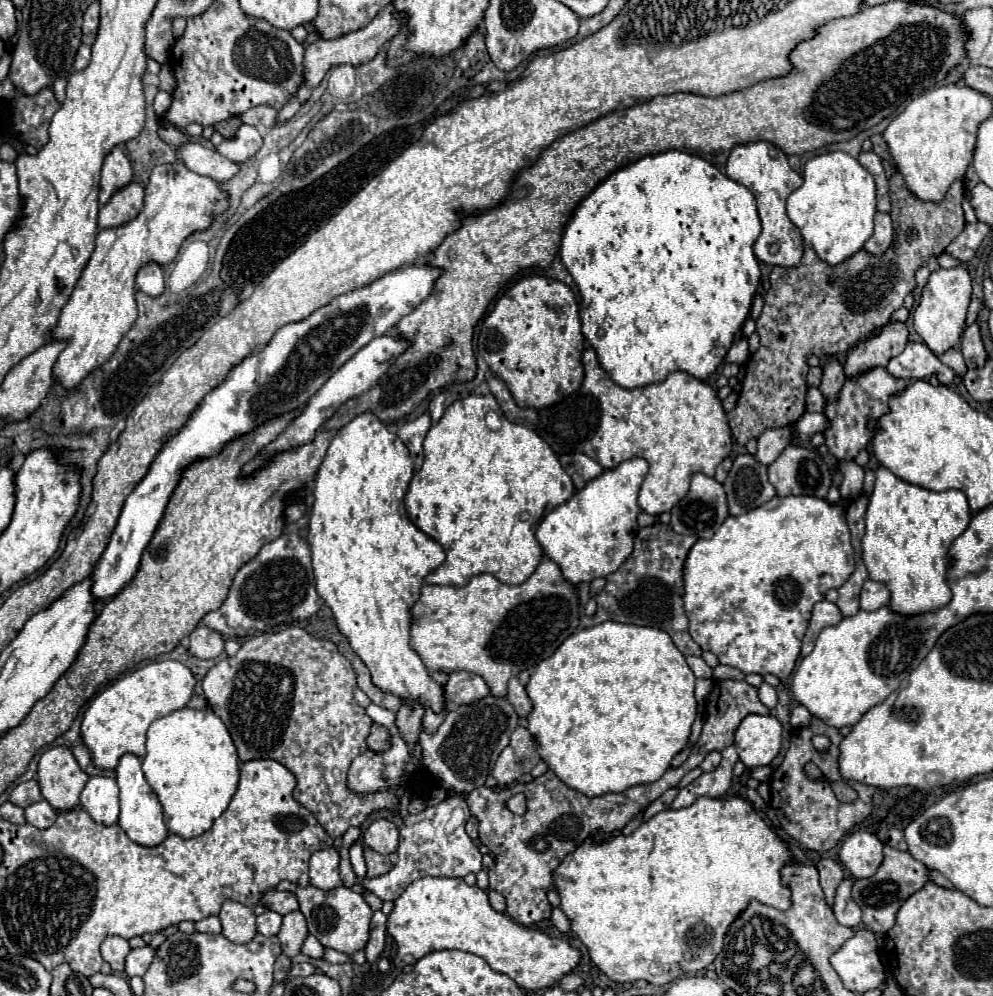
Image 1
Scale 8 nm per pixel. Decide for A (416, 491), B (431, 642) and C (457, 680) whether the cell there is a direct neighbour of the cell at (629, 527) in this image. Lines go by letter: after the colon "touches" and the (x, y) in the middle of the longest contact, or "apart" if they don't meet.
A: touches (544, 517)
B: touches (560, 570)
C: apart

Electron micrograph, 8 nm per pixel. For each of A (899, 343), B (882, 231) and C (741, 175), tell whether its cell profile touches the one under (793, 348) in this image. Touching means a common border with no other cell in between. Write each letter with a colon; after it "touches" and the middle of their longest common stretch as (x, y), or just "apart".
A: touches (865, 337)
B: touches (891, 241)
C: touches (792, 267)

